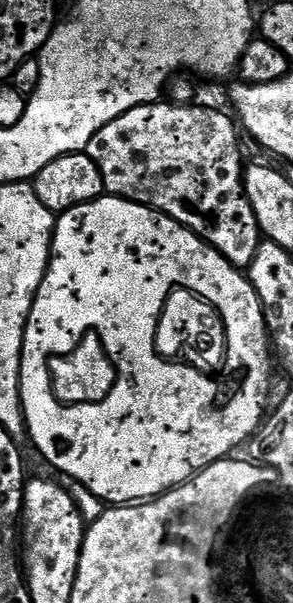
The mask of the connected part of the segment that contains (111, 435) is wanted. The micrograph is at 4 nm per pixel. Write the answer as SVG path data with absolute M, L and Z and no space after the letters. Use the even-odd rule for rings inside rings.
M105 193L99 199L76 205L55 218L50 264L44 273L44 281L40 281L40 289L26 318L20 361L20 397L29 442L34 442L35 449L60 474L67 475L67 480L84 486L106 505L125 505L155 499L157 495L163 495L173 487L187 483L208 465L237 452L234 450L262 426L264 412L267 410L266 398L270 395L270 374L274 367L276 371L270 330L266 327L266 318L256 289L239 268L231 265L199 235L192 233L192 229L180 225L172 217L156 209ZM93 331L102 346L94 351L94 359L98 363L66 363L59 369L58 376L54 376L54 359L72 354Z

